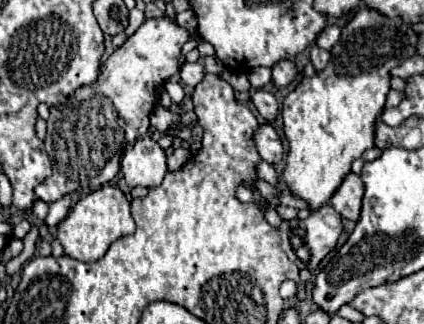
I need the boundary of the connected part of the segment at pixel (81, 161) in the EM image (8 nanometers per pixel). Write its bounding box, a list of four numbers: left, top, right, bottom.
[35,16,189,202]

